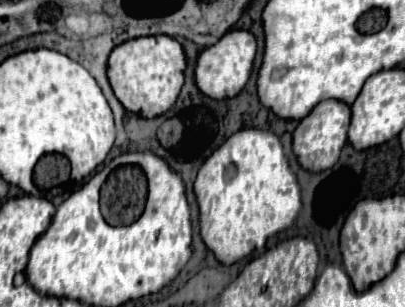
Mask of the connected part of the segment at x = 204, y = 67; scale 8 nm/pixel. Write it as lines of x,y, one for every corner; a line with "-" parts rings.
229,30
217,44
205,48
199,54
197,68
195,68
195,80
197,80
199,90
205,96
215,98
215,100
235,98
249,80
253,60
255,60
255,52
257,52
257,40
251,32
247,32
247,30

